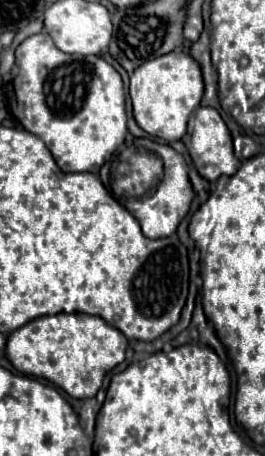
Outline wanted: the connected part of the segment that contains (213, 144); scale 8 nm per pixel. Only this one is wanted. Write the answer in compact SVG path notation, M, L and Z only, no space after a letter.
M199 108L188 121L187 133L183 141L193 164L205 180L217 180L219 176L235 174L239 160L235 158L231 134L215 108Z

